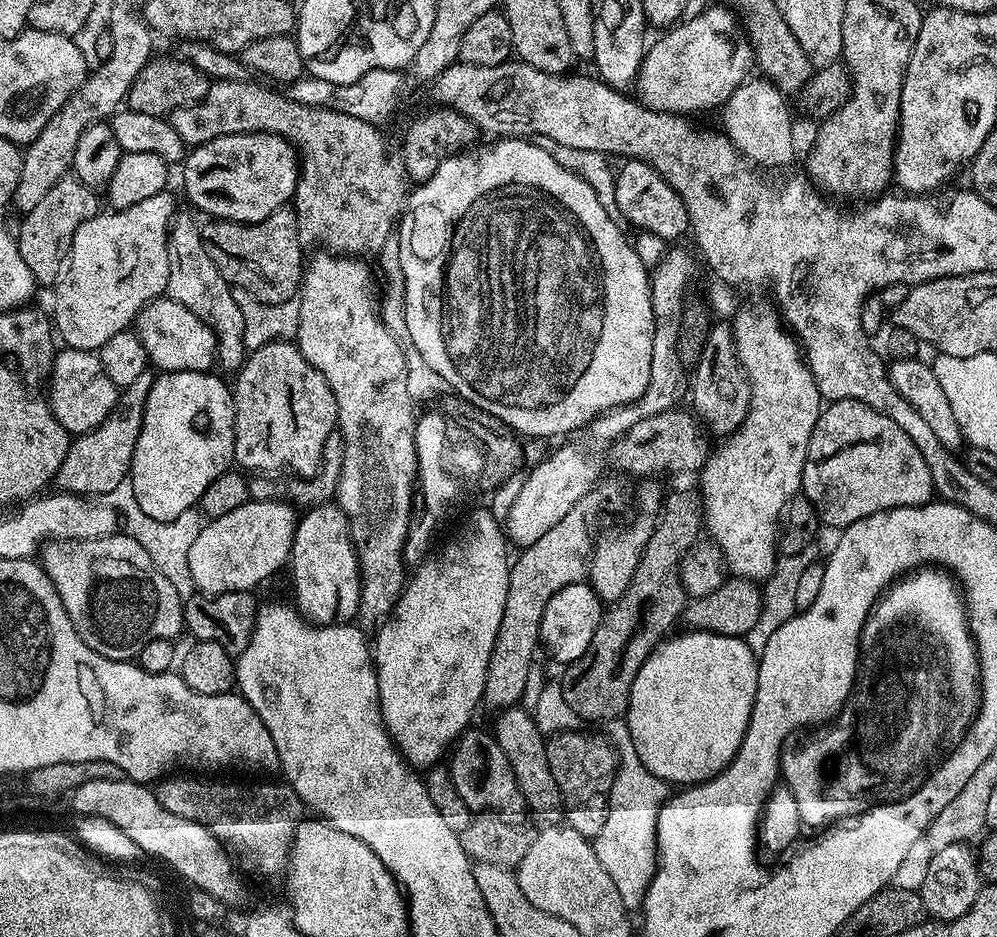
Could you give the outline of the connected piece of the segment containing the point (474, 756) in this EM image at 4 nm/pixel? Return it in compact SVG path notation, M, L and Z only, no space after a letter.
M469 727L450 749L450 771L454 790L458 790L458 798L462 798L468 811L473 814L494 812L505 818L520 818L516 816L522 815L523 812L525 814L526 805L510 762L493 733L488 730L483 732L476 727Z

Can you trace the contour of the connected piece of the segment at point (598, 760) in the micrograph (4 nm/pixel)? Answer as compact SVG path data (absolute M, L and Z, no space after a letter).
M560 732L547 741L546 757L550 771L561 791L564 803L563 819L578 834L594 838L602 830L608 813L608 795L616 777L618 757L611 739L607 735L599 736L596 732Z

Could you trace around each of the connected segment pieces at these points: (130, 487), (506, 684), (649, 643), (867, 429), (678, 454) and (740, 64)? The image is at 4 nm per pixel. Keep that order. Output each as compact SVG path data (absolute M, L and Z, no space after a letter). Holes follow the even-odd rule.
M131 477L123 479L118 487L115 487L114 490L109 493L108 503L112 508L116 509L119 517L122 519L123 527L125 524L125 533L134 538L135 541L146 550L150 555L151 561L154 562L158 570L162 571L162 574L169 579L170 584L178 590L180 596L187 598L193 595L195 588L190 575L189 552L194 544L194 539L197 538L197 534L202 527L202 520L199 513L195 509L184 511L176 521L179 527L184 527L180 532L182 537L170 538L168 534L168 528L170 528L170 526L167 521L156 520L150 518L148 514L142 513L142 508L138 506L137 499L134 496L134 484Z
M607 482L601 483L599 486L591 488L586 494L586 498L582 498L582 502L578 502L578 506L574 506L574 510L570 510L570 514L566 514L566 518L562 518L562 522L558 522L558 526L546 530L546 534L542 534L542 538L538 538L538 542L527 545L523 549L524 552L520 557L511 561L508 570L508 593L506 594L506 610L502 610L502 626L498 626L498 638L494 642L494 650L490 654L490 666L486 670L486 686L484 687L483 703L489 704L490 707L496 708L495 710L503 710L508 708L515 708L519 705L520 700L523 698L523 690L526 687L526 678L529 677L530 672L534 668L532 659L536 656L536 648L538 652L538 645L540 644L540 627L542 626L542 614L546 610L546 602L550 602L550 598L554 598L554 594L558 594L558 590L562 590L571 584L579 584L588 575L588 565L592 559L592 549L594 547L594 535L592 536L592 523L596 520L596 515L599 514L603 508L612 508L620 500L620 492L616 488L611 488Z
M699 491L672 492L663 497L662 511L652 527L650 542L644 547L638 570L634 570L634 578L626 594L600 617L599 624L591 629L586 651L579 653L563 669L564 677L559 677L566 705L577 713L581 721L611 722L627 713L630 690L642 662L646 662L657 644L673 631L671 628L676 620L678 624L684 615L686 593L680 577L680 563L696 541L701 539L704 527ZM644 604L660 605L644 608Z
M833 400L821 411L814 434L810 434L808 460L804 463L800 487L802 495L814 506L821 525L828 527L829 524L835 530L848 528L870 514L885 512L887 508L922 506L934 496L930 469L922 454L918 454L918 446L914 446L904 431L886 418L886 414L857 400Z
M673 410L650 418L642 418L622 438L612 443L606 460L620 472L639 478L660 478L663 472L699 473L710 457L709 433L691 411Z
M709 6L705 12L685 19L663 33L661 40L654 39L647 45L640 72L634 83L635 95L640 103L655 112L671 112L673 114L692 114L688 112L708 112L711 108L719 109L738 90L738 86L749 79L754 68L752 43L743 23L735 12L727 6Z

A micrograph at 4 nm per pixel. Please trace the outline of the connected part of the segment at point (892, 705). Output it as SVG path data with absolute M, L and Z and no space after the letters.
M925 566L913 570L903 578L897 579L892 587L877 600L872 607L872 613L864 623L863 635L866 639L862 644L862 655L858 661L858 687L854 692L855 715L858 716L858 727L864 736L868 736L868 744L864 748L872 748L876 752L876 760L932 760L936 762L951 752L952 740L961 740L968 732L980 709L980 659L976 656L976 644L972 641L972 632L968 629L968 614L964 607L964 598L957 581L952 580L947 571L936 566Z

